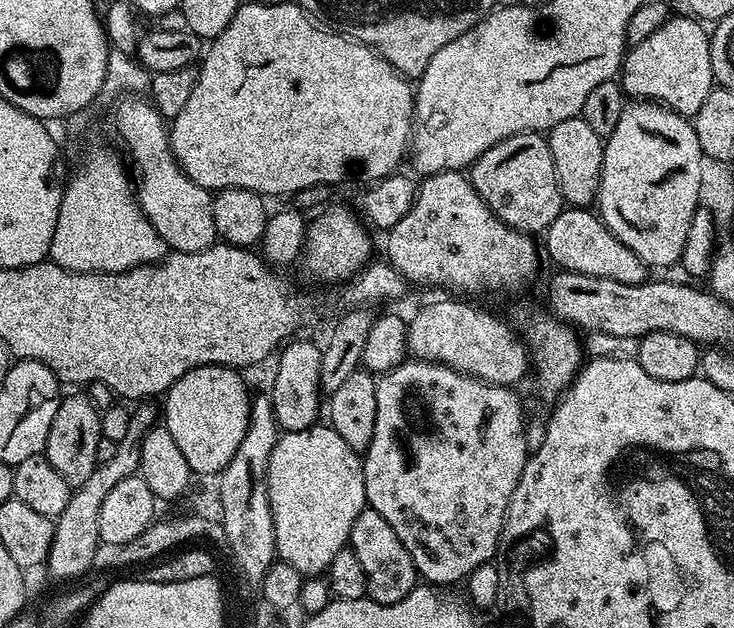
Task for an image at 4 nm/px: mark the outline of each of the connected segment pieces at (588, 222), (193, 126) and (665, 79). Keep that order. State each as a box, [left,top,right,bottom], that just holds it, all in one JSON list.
[[546,207,649,284],[170,2,414,194],[623,15,712,117]]

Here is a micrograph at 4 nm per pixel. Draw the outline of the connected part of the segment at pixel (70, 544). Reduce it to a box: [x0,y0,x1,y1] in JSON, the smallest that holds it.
[46,402,158,581]

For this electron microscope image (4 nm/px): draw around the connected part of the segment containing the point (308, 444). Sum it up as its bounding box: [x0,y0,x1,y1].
[268,426,366,577]

